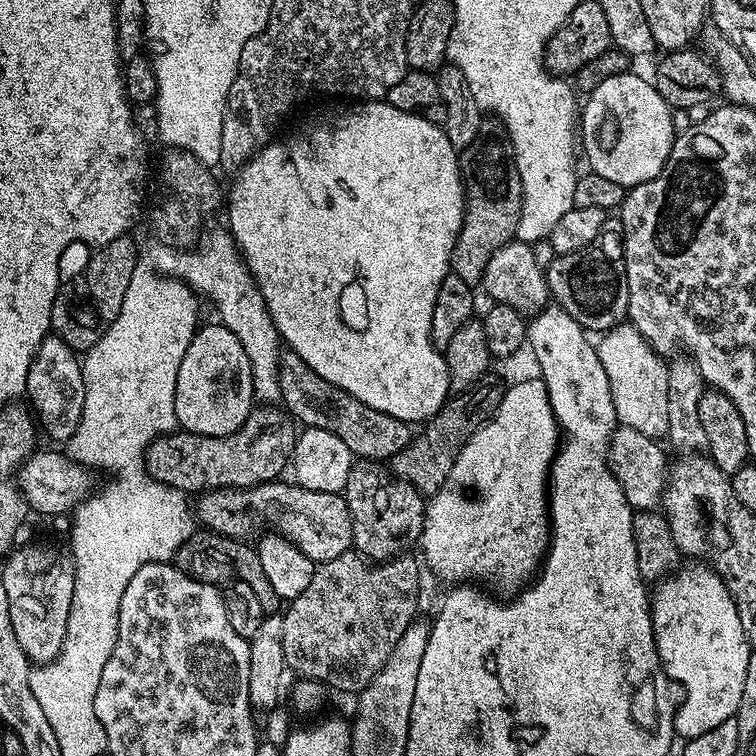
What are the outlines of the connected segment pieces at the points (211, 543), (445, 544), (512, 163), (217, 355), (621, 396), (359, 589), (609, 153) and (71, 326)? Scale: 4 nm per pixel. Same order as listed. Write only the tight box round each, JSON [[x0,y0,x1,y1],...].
[[174,530,282,613],[418,378,562,594],[450,118,522,286],[174,322,254,436],[596,322,668,438],[282,550,421,692],[580,72,676,188],[51,234,138,354]]

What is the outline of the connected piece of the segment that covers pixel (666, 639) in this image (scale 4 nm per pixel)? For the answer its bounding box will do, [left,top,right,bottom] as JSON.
[650,564,750,741]

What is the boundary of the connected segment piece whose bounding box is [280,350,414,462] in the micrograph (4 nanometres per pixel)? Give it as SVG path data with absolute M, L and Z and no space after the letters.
M291 350L285 351L280 357L280 400L293 421L299 422L304 428L330 430L330 434L338 434L338 438L342 438L342 442L350 446L353 457L364 462L391 461L392 457L406 450L414 435L413 425L406 423L405 420L395 420L390 418L390 414L370 410L370 406L346 394L346 390L326 382L326 378L318 378L318 374L314 374L314 370L310 370L310 366L306 366L306 362L302 362L302 358L298 358L298 354Z

